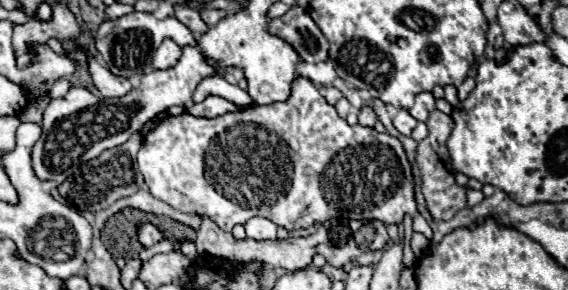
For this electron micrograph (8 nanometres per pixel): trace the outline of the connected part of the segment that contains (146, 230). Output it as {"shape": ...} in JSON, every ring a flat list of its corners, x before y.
{"shape":[[144,222,144,224,138,224,138,242,144,246,144,248,152,248,156,242,164,240,164,234,158,226,154,226,152,222]]}

